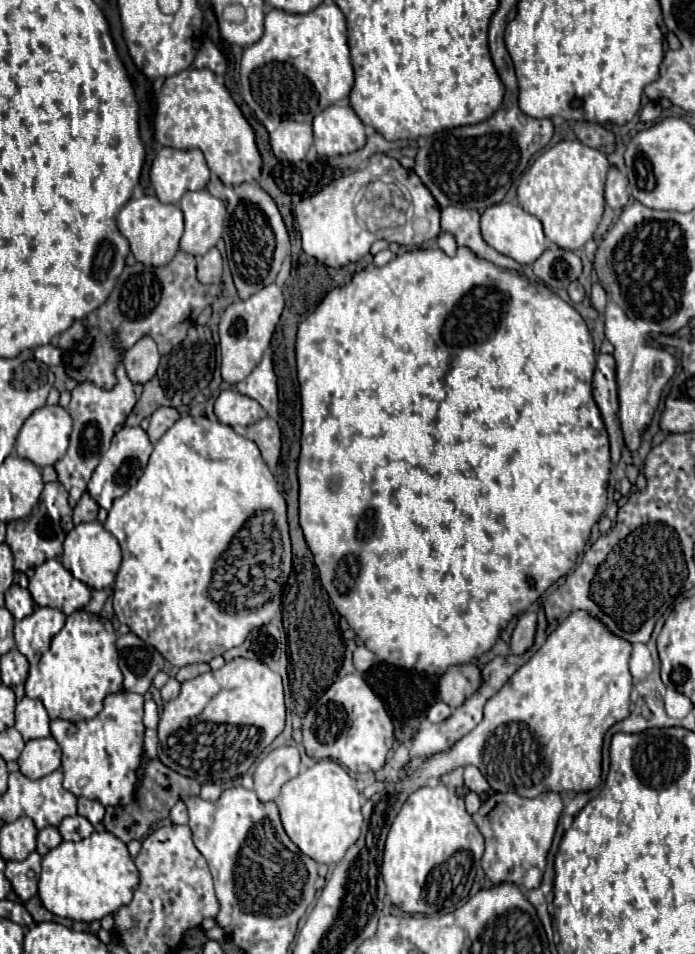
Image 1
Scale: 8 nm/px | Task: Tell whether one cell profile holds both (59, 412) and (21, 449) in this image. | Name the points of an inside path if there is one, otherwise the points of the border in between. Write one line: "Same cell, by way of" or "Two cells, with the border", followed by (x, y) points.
Same cell, by way of (62, 427)

